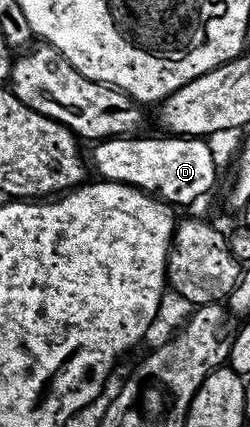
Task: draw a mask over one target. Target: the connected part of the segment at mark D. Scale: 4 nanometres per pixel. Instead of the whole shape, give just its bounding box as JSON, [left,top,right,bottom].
[93,135,216,205]

